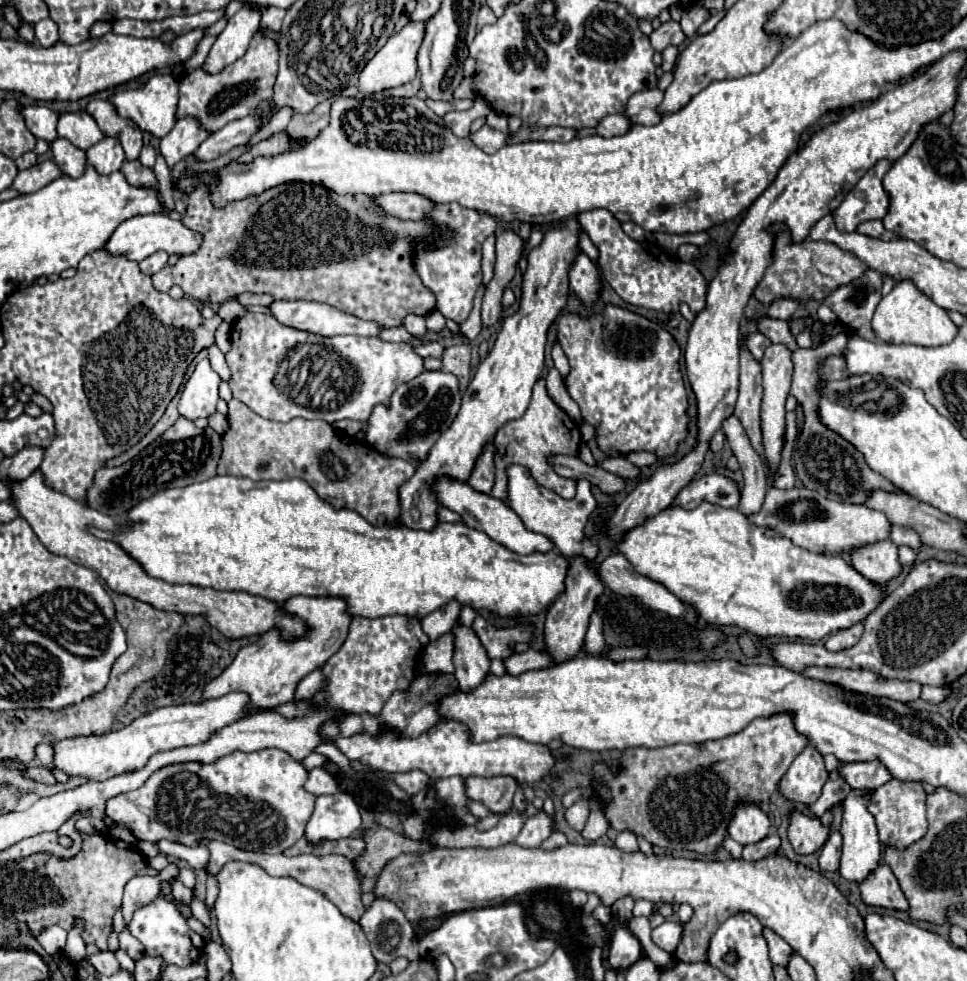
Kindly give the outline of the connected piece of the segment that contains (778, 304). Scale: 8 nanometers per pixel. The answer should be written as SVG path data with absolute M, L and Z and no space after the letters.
M782 297L782 299L776 299L770 309L768 309L768 315L770 317L776 317L776 319L790 319L794 315L794 311L798 309L800 301L798 299L788 299L788 297Z

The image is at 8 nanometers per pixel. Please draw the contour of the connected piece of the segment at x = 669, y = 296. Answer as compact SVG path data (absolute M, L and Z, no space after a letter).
M606 209L582 211L576 215L576 219L582 225L582 229L588 233L592 243L598 247L598 267L604 279L626 303L664 311L668 315L678 313L682 303L686 303L692 309L692 313L700 313L704 309L708 281L692 263L684 263L668 255L662 255L662 261L660 261L648 245L628 237L622 231L620 223Z

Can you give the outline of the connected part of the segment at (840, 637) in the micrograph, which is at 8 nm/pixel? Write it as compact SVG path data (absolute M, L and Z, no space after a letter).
M858 623L858 625L854 625L854 627L848 627L848 629L842 629L842 631L836 631L836 633L832 633L832 635L828 637L828 641L826 641L824 647L826 647L828 651L848 649L848 647L852 647L852 645L856 645L856 643L860 641L862 631L864 631L864 625L862 625L862 623Z

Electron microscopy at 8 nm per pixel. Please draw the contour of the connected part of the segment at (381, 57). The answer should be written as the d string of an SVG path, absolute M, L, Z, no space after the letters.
M408 23L400 33L392 35L388 39L388 43L362 69L360 79L358 79L360 93L372 95L372 93L378 93L378 91L384 91L390 87L400 87L408 81L412 81L416 77L416 71L418 71L416 53L418 53L418 47L422 43L422 37L424 37L424 23Z

